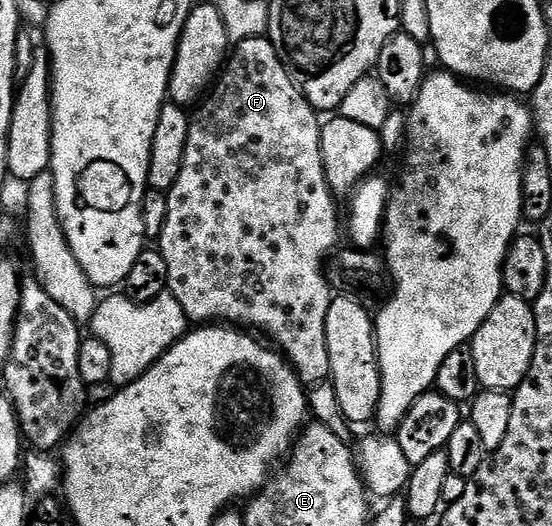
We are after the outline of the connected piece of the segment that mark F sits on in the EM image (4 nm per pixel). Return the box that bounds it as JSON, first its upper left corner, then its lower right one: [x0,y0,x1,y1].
[159,36,355,445]

